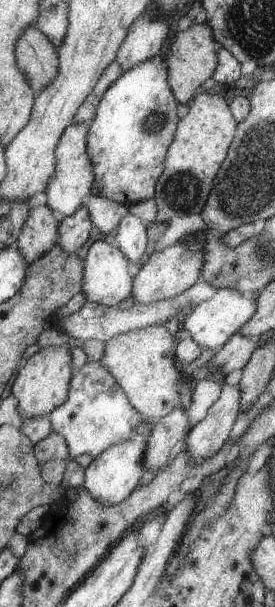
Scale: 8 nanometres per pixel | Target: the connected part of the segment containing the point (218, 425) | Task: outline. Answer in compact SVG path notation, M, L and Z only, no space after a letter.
M223 385L218 400L208 409L206 418L195 424L185 436L191 461L202 462L223 447L232 432L232 424L241 412L239 385Z

